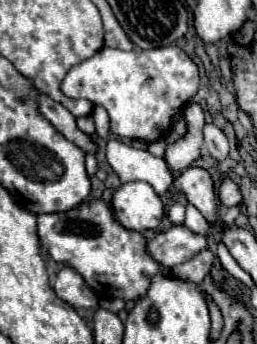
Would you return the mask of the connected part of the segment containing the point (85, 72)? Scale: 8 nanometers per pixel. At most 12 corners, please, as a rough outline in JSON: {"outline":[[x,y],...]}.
{"outline":[[178,46],[102,48],[62,92],[154,142],[198,90]]}

